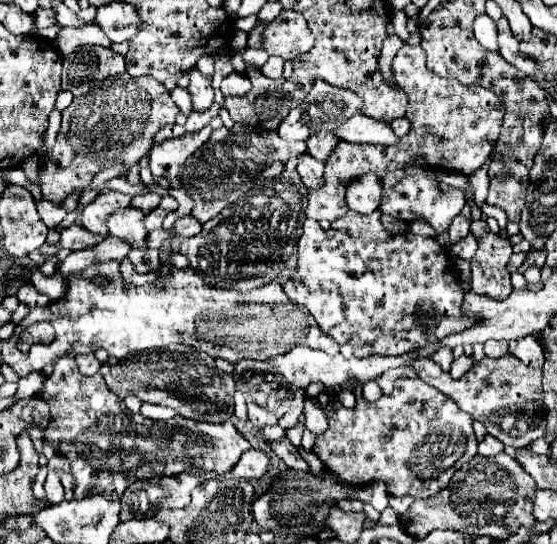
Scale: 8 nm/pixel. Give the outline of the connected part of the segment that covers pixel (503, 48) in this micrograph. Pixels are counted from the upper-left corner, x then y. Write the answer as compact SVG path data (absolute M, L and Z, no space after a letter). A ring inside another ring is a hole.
M505 18L499 20L497 28L499 28L499 52L501 52L501 56L509 64L513 64L519 72L533 78L535 72L539 72L539 64L535 64L535 60L527 60L527 56L523 56L519 52L519 44L515 40L515 34L511 32L509 23Z

